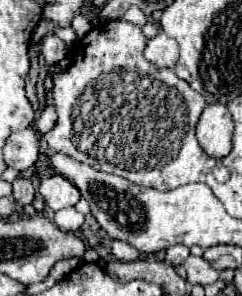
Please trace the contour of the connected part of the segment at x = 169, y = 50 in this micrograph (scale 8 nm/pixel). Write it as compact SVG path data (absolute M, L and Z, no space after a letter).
M160 32L158 36L148 40L144 56L158 68L174 68L178 60L178 42L166 36L164 32Z

